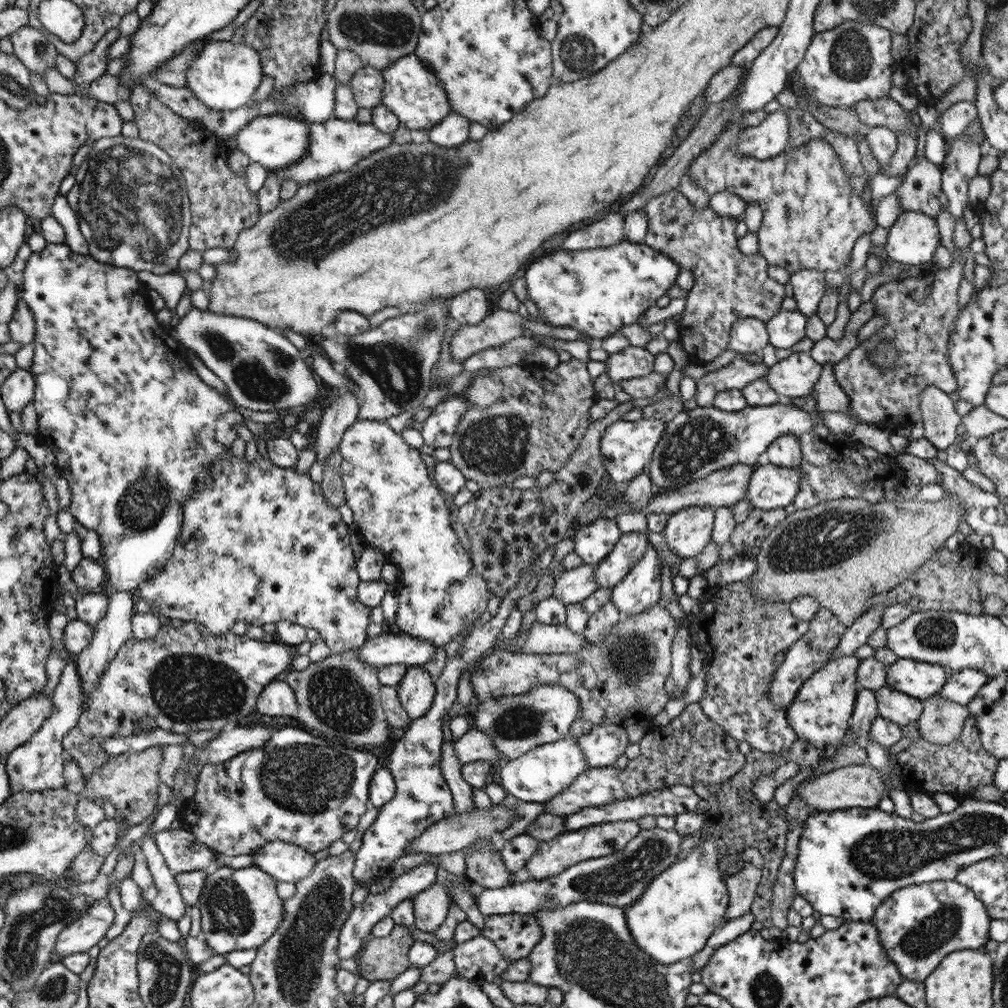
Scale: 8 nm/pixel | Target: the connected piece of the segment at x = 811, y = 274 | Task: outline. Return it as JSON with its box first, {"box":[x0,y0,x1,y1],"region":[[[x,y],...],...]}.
{"box":[790,269,826,318],"region":[[[802,269],[791,273],[790,284],[792,284],[797,309],[810,318],[815,315],[818,303],[826,288],[824,273],[817,270]]]}

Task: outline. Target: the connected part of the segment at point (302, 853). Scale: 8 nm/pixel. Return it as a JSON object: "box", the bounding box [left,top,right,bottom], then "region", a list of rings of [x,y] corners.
{"box":[252,840,317,883],"region":[[[274,840],[252,854],[253,865],[258,866],[274,879],[286,883],[296,883],[308,878],[317,868],[314,853],[304,850],[294,843]]]}

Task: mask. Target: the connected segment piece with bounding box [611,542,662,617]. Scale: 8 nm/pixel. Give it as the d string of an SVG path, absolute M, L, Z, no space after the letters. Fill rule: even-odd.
M650 542L642 559L612 589L611 600L621 610L622 616L642 613L660 600L662 561L657 556L658 552Z

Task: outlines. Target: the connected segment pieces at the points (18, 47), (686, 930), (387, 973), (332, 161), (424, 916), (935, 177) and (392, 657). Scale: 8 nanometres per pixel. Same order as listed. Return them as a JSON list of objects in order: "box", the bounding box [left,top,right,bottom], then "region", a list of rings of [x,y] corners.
[{"box":[9,25,59,78],"region":[[[26,25],[9,37],[14,44],[13,54],[32,72],[46,78],[47,68],[56,67],[56,55],[59,53],[43,31]]]},{"box":[625,840,729,965],"region":[[[713,840],[703,841],[702,844],[692,843],[688,855],[682,860],[668,866],[661,874],[654,878],[644,893],[628,908],[625,914],[626,925],[635,946],[639,947],[650,960],[664,965],[689,960],[700,953],[706,942],[714,935],[715,930],[726,923],[725,913],[729,904],[729,893],[725,884],[726,875],[720,872],[719,848]]]},{"box":[358,925,416,983],"region":[[[396,925],[385,938],[372,938],[358,958],[359,977],[370,983],[392,981],[409,968],[409,949],[416,941],[411,929]]]},{"box":[268,116,395,185],"region":[[[332,116],[324,122],[308,123],[308,126],[313,131],[313,140],[310,141],[310,150],[306,156],[284,169],[268,170],[276,174],[280,185],[284,180],[294,180],[298,185],[308,184],[308,182],[316,182],[319,178],[331,177],[337,172],[350,170],[354,164],[369,157],[374,151],[393,144],[395,140],[392,134],[380,132],[372,122],[362,124],[355,118],[346,120]]]},{"box":[410,867,452,934],"region":[[[441,867],[437,872],[435,884],[410,899],[413,903],[414,926],[421,932],[433,934],[436,927],[445,922],[452,904],[445,890],[448,882],[448,872]]]},{"box":[895,156,943,219],"region":[[[920,156],[905,175],[902,184],[895,190],[902,210],[922,212],[936,219],[942,211],[939,200],[943,193],[941,167],[930,162],[925,156]]]},{"box":[360,632,436,670],"region":[[[382,632],[369,637],[360,647],[360,660],[376,666],[377,670],[393,664],[424,667],[436,650],[432,642],[410,635]]]}]

